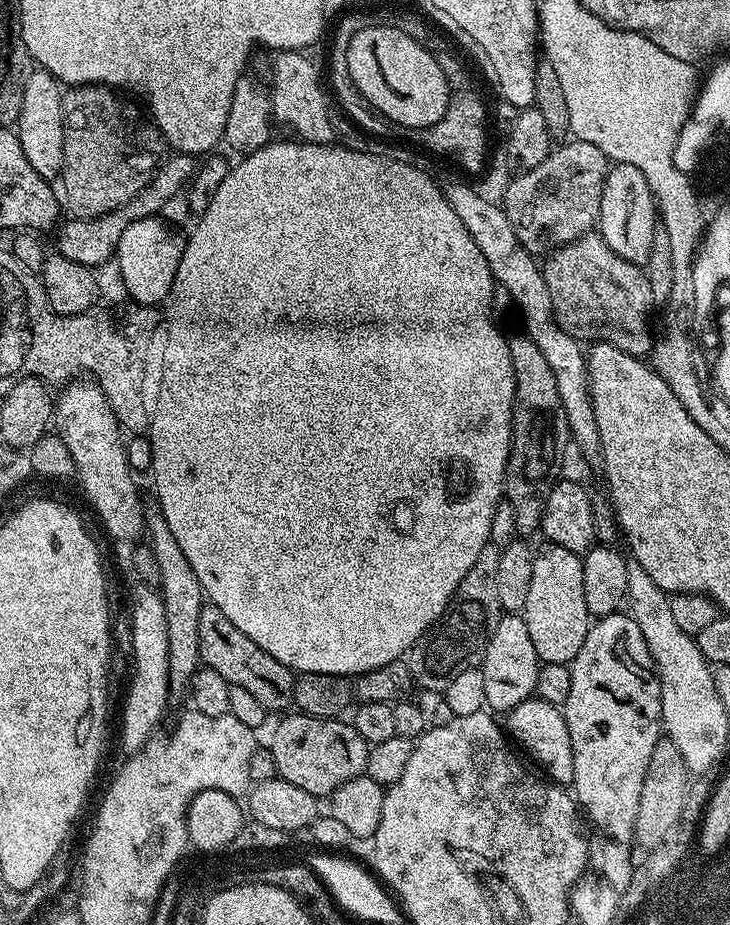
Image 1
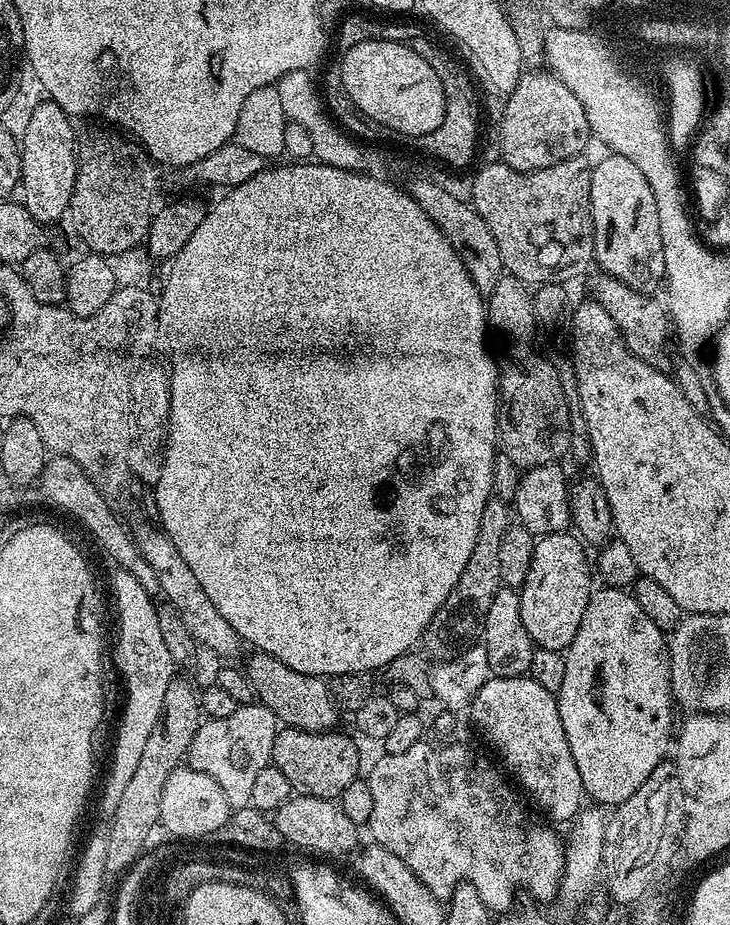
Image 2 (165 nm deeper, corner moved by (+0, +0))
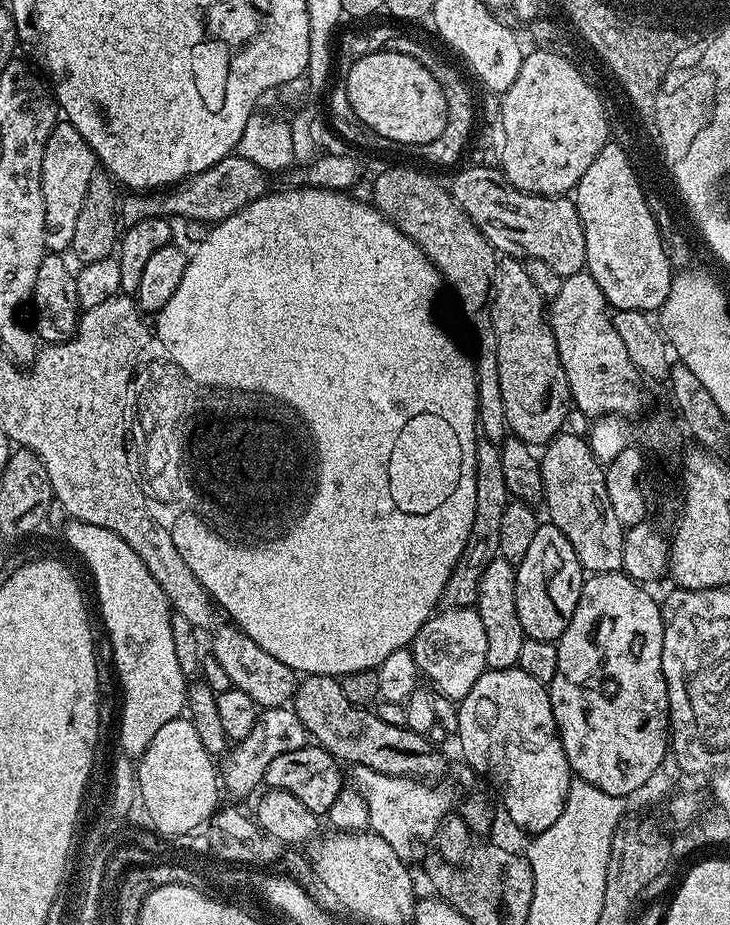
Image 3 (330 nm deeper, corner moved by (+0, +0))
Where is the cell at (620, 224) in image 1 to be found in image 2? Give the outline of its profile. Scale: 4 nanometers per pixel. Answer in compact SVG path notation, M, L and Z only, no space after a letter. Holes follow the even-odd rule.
M604 154L597 164L591 165L592 177L590 178L590 214L592 215L592 233L594 234L594 260L597 265L601 264L603 271L607 275L613 276L618 282L622 282L626 286L630 286L634 290L645 294L655 293L656 287L660 288L665 283L666 263L662 254L661 235L658 234L658 206L654 202L654 190L650 190L650 182L646 182L646 174L642 174L642 170L638 170L638 166L634 166L634 162L630 162L630 158L622 158L615 154Z

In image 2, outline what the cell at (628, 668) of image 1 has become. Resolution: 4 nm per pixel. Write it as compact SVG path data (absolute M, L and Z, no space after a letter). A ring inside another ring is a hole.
M607 586L593 591L586 614L582 614L582 626L578 626L574 642L570 642L564 652L566 674L562 677L560 691L555 693L562 730L566 730L566 742L570 742L570 754L574 754L574 766L578 766L585 797L592 799L593 796L598 803L609 806L626 802L626 798L654 774L656 767L665 763L674 736L668 640L630 593Z

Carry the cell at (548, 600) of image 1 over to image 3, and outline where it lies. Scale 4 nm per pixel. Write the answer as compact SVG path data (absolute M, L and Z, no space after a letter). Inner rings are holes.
M551 522L541 523L526 550L526 558L516 565L518 622L522 622L525 637L529 640L559 640L566 626L570 626L585 579L586 571L566 535Z

